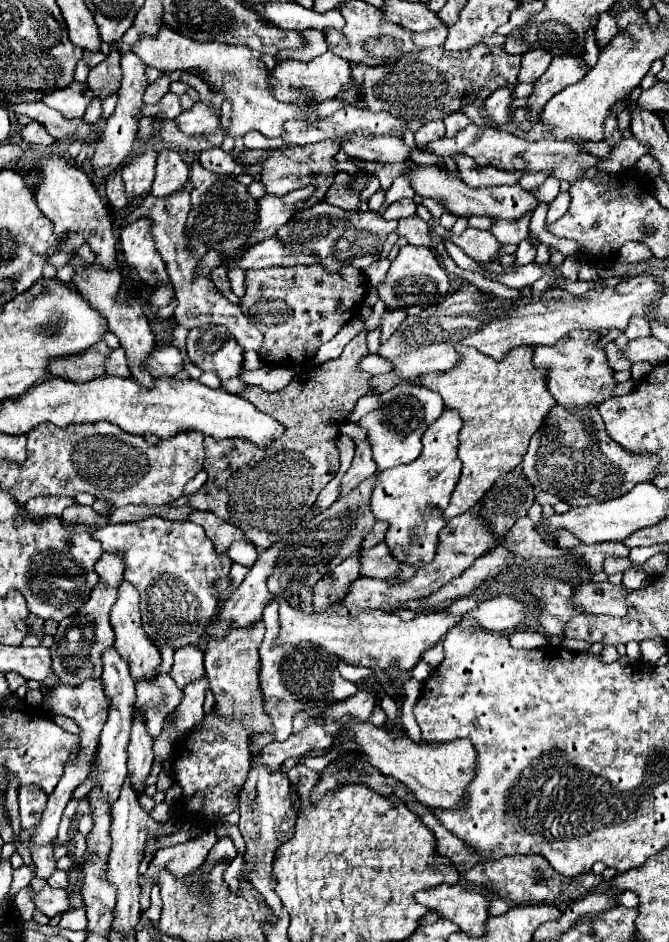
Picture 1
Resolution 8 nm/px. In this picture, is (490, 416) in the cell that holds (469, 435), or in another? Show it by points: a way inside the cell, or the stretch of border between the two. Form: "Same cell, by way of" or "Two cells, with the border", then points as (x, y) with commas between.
Same cell, by way of (484, 430)

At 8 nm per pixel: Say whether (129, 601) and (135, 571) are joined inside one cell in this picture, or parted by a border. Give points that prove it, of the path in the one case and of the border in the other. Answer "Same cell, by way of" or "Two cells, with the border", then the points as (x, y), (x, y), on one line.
Two cells, with the border (123, 579), (132, 584), (139, 592), (144, 632), (160, 649)

